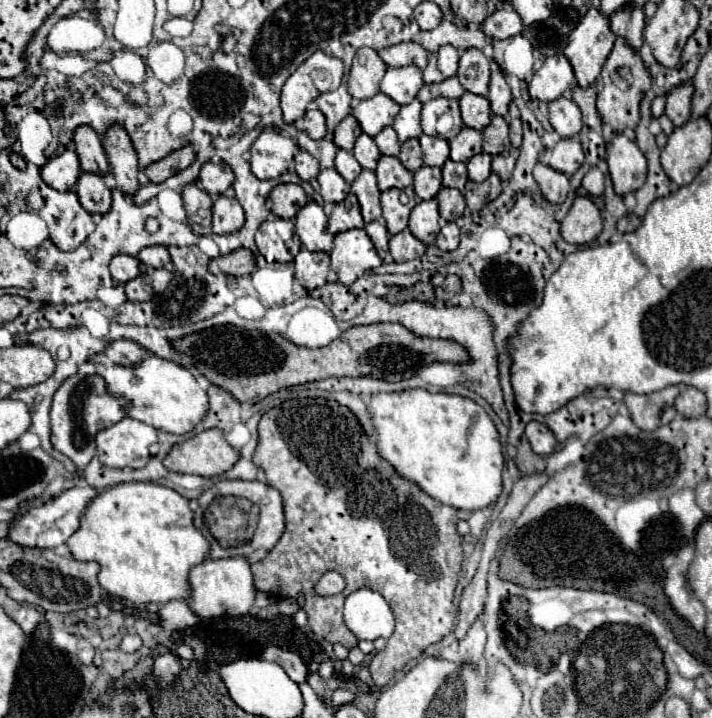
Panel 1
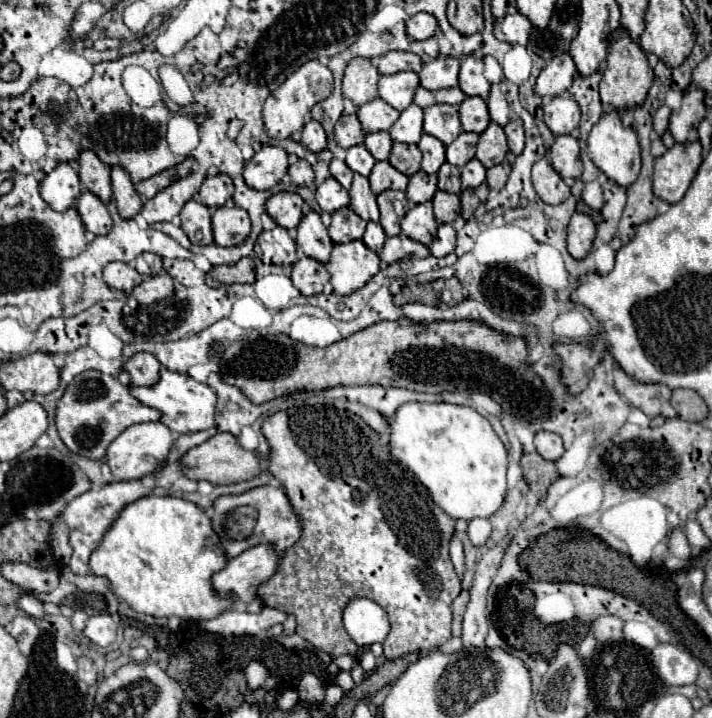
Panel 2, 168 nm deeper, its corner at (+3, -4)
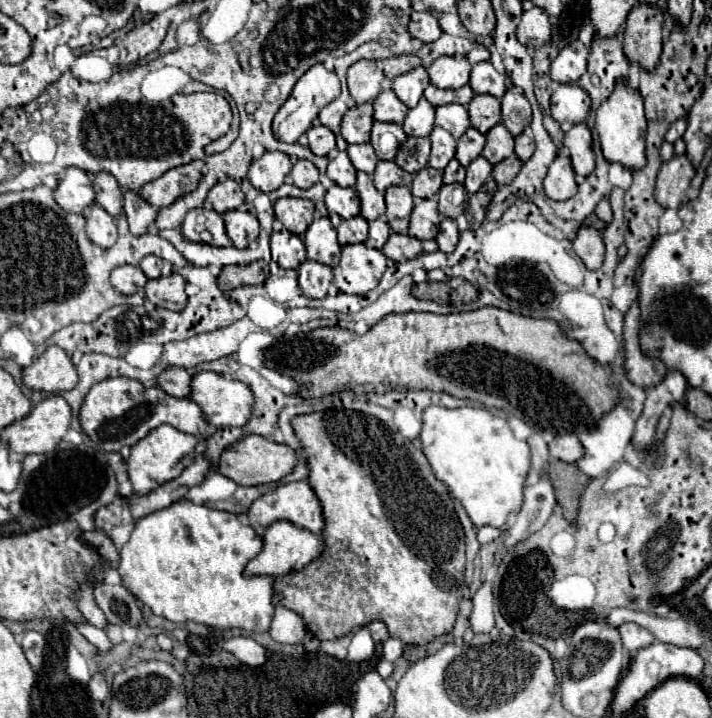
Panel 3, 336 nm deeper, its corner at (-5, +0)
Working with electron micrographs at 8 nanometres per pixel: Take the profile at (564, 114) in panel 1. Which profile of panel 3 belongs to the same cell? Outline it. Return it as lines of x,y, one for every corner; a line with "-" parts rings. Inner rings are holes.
557,85
551,95
551,117
563,125
583,123
591,109
591,97
579,85

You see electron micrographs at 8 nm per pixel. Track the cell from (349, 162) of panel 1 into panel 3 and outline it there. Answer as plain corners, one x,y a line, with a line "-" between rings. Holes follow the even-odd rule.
339,151
339,153
329,161
327,177
329,177
333,183
341,185
341,187
353,187
353,185
355,185
357,171
355,171
355,167
351,165
349,155
347,155
345,151

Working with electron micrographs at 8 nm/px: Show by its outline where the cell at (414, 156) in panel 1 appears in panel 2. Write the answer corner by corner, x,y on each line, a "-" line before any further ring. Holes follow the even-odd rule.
393,143
389,163
403,175
411,177
413,173
419,171
421,167
421,151
417,145
407,145
407,143

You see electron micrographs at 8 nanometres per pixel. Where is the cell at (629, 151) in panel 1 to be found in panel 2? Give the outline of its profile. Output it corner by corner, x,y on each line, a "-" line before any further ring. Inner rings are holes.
609,109
601,115
599,123
595,123
595,127
589,133
589,157
591,161
615,183
629,187
641,169
641,157
639,157
639,139
635,135
635,131
631,127
625,127
621,121
621,115
615,109

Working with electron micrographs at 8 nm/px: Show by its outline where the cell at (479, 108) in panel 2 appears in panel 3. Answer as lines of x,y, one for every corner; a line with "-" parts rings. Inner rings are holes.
475,95
467,109
471,125
481,133
487,133
491,127
501,123
501,101
493,95

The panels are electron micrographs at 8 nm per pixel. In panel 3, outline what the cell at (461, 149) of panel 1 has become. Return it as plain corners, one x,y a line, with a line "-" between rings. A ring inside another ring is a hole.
469,127
469,129
463,133
463,137
457,141
455,159
457,159
461,165
469,165
475,157
481,155
483,145
485,145
485,135
479,133
475,127

